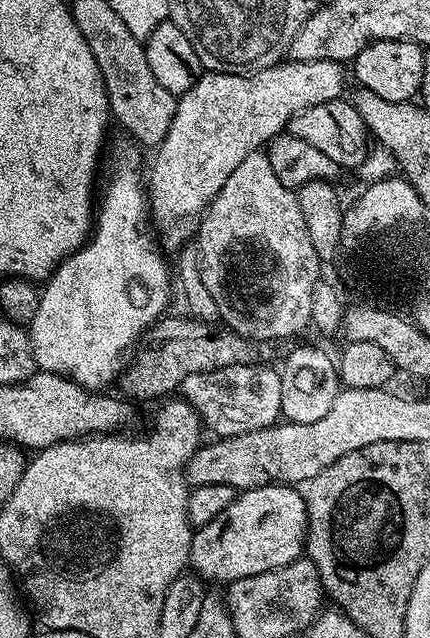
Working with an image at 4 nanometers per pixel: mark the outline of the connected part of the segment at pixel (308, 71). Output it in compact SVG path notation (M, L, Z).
M284 59L268 69L256 73L204 72L202 77L176 100L175 114L169 123L169 135L154 150L151 174L146 174L145 188L149 206L149 221L164 250L179 249L199 231L203 216L213 199L225 187L225 179L237 171L237 166L248 155L260 152L274 137L290 126L301 111L317 107L317 103L340 100L343 93L343 69L338 61L293 61Z

